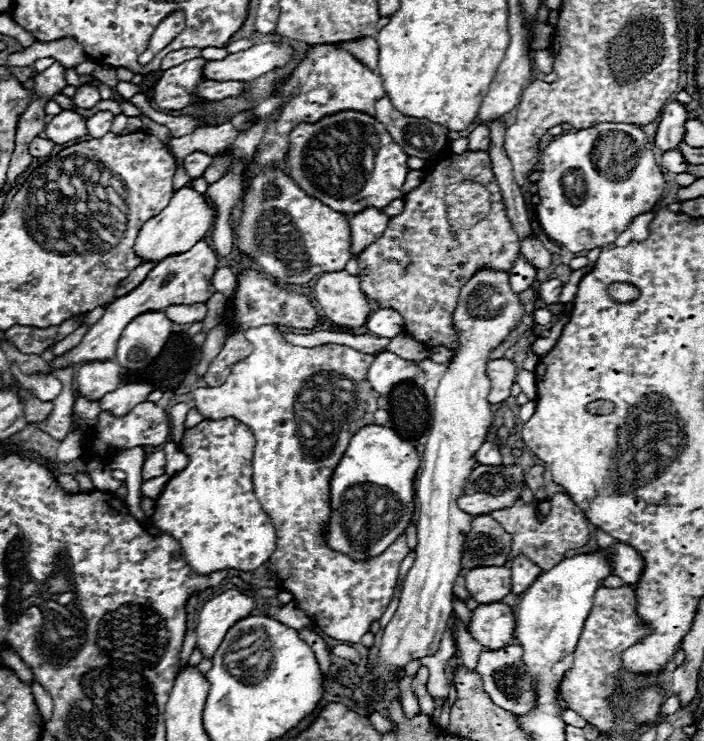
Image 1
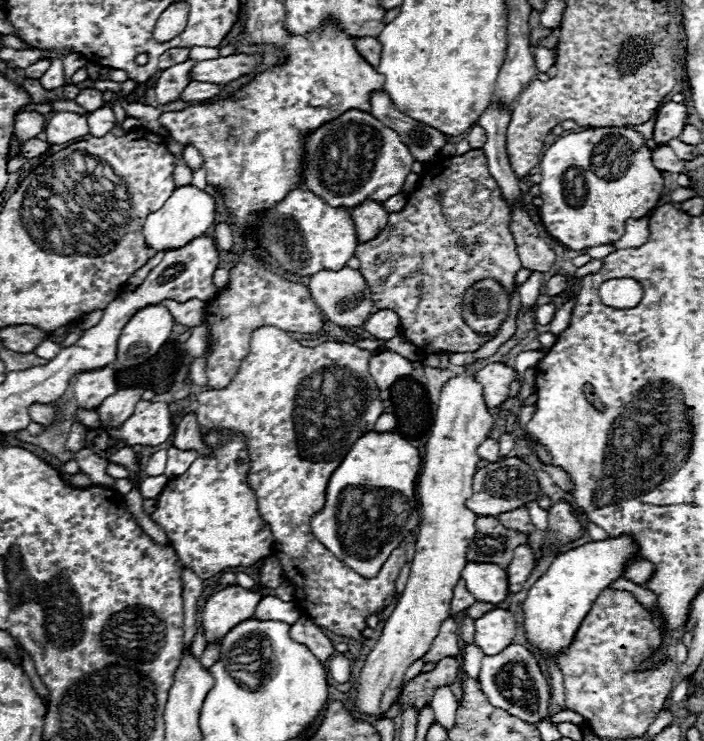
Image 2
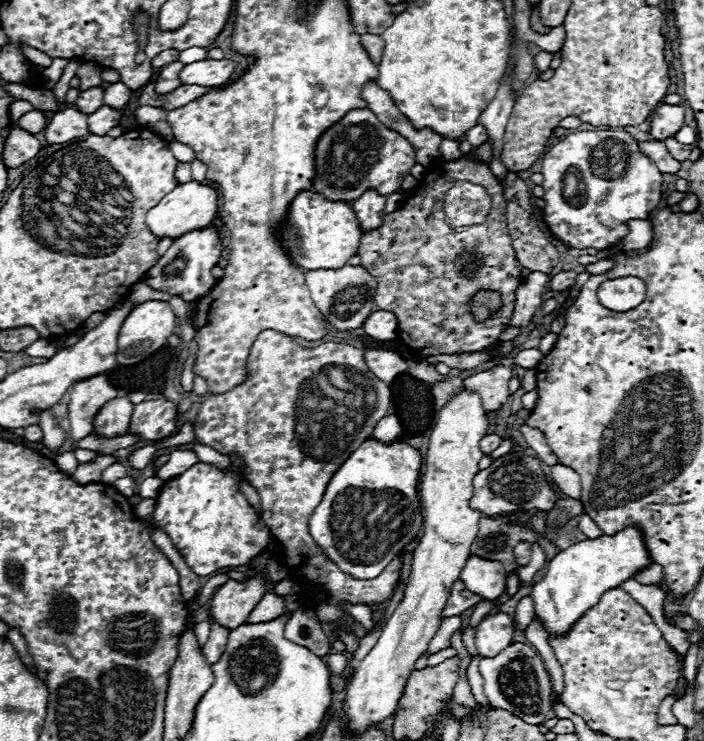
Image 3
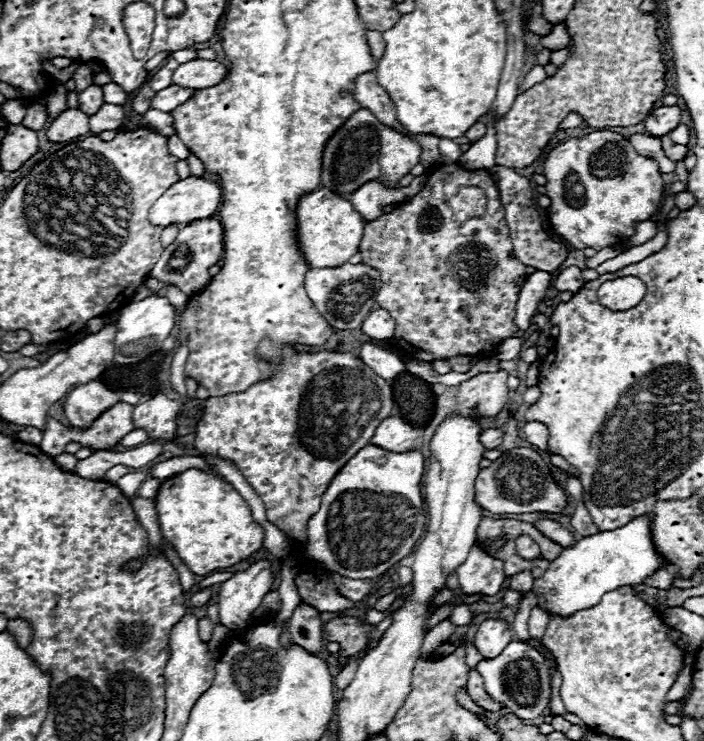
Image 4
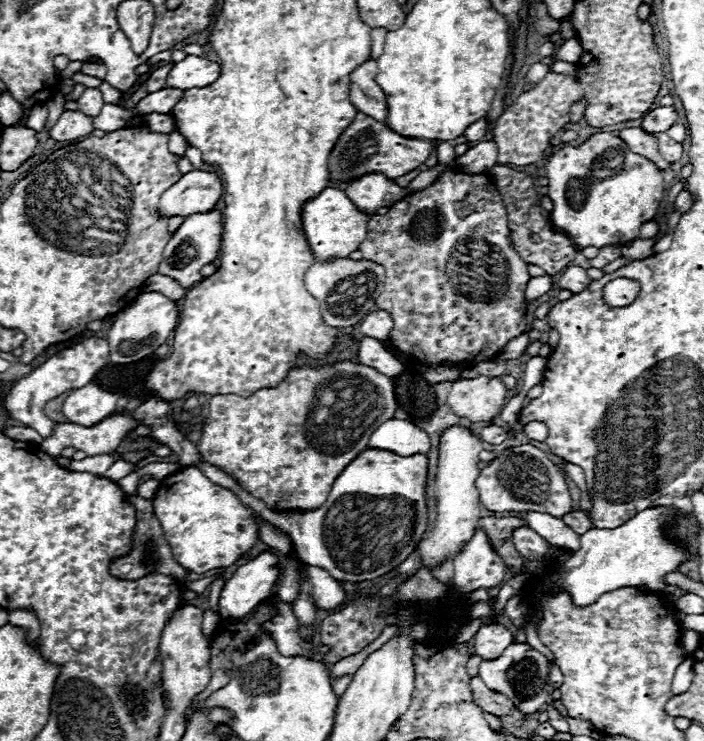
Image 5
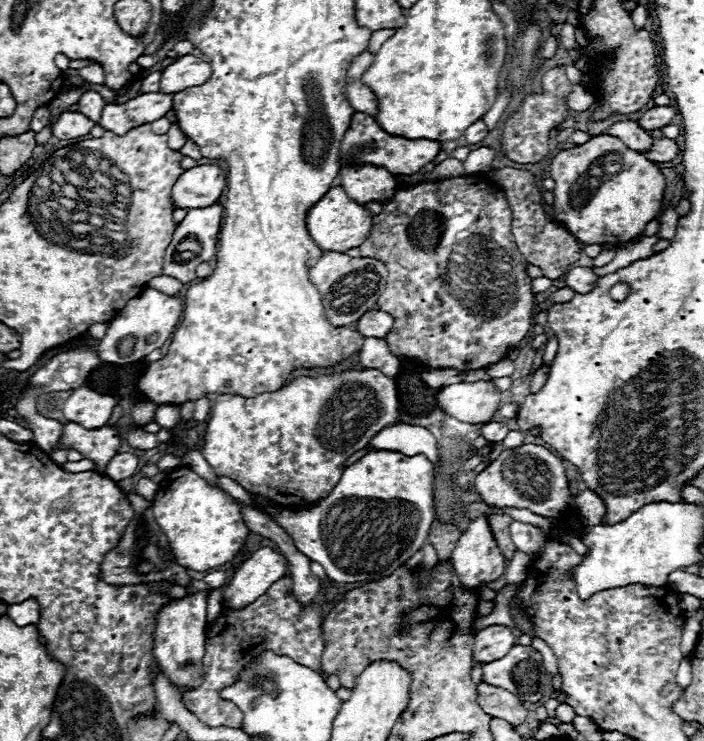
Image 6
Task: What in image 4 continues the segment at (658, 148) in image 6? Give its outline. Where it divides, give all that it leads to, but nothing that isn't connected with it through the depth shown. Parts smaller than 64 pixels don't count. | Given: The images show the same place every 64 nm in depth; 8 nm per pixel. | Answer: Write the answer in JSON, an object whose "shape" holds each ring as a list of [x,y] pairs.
{"shape":[[[662,136],[660,140],[662,140],[664,152],[666,152],[666,156],[668,156],[670,160],[676,160],[676,162],[678,162],[678,160],[684,160],[684,158],[686,158],[686,146],[672,142],[668,136]]]}

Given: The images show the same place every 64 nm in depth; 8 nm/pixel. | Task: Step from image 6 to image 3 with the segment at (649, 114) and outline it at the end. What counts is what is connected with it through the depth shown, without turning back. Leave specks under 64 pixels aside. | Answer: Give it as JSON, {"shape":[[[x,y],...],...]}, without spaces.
{"shape":[[[662,104],[652,112],[652,138],[654,140],[666,140],[668,136],[674,136],[684,126],[684,106],[672,106]]]}

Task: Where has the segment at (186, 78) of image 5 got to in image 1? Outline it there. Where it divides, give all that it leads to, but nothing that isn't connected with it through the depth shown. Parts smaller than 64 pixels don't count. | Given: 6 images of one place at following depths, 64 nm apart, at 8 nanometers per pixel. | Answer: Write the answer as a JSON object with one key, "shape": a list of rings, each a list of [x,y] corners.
{"shape":[[[262,42],[222,60],[210,60],[204,66],[204,78],[216,82],[254,80],[274,68],[284,68],[292,56],[294,48],[288,42]]]}

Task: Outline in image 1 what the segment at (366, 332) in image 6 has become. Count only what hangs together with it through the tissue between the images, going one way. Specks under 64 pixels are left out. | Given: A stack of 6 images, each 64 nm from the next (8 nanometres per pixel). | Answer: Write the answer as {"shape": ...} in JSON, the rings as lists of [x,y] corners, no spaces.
{"shape":[[[380,308],[374,314],[370,314],[366,328],[380,338],[394,338],[404,330],[402,316],[394,308]]]}

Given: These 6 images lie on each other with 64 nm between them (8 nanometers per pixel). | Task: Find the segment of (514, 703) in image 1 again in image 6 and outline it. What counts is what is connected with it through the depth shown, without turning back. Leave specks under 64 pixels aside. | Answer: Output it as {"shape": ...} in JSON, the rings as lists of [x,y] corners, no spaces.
{"shape":[[[520,644],[512,646],[508,654],[502,656],[500,660],[494,660],[492,664],[482,664],[482,678],[488,686],[496,686],[496,688],[504,688],[512,692],[524,704],[540,702],[550,686],[550,674],[544,668],[542,654],[534,650],[532,646],[520,646]]]}

